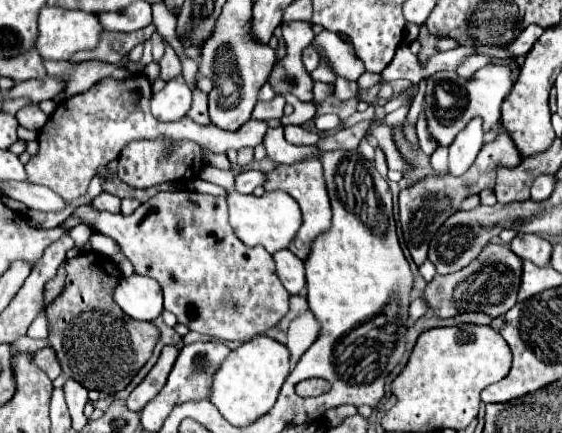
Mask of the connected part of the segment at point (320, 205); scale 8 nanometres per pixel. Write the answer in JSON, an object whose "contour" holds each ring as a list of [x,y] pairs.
{"contour":[[[311,158],[311,160],[303,160],[303,162],[295,162],[295,164],[281,164],[275,170],[267,172],[265,176],[267,176],[267,180],[263,184],[265,190],[285,190],[285,192],[289,192],[297,200],[297,204],[299,204],[299,208],[303,212],[303,224],[301,224],[297,236],[291,240],[289,250],[297,258],[305,260],[309,256],[311,242],[321,232],[327,232],[329,226],[331,226],[331,206],[329,206],[329,196],[327,196],[325,180],[323,180],[321,162],[317,158]]]}

